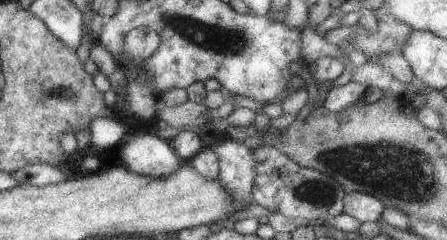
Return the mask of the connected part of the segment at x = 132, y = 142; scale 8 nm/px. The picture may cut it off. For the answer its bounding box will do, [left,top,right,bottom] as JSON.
[115,130,181,178]

